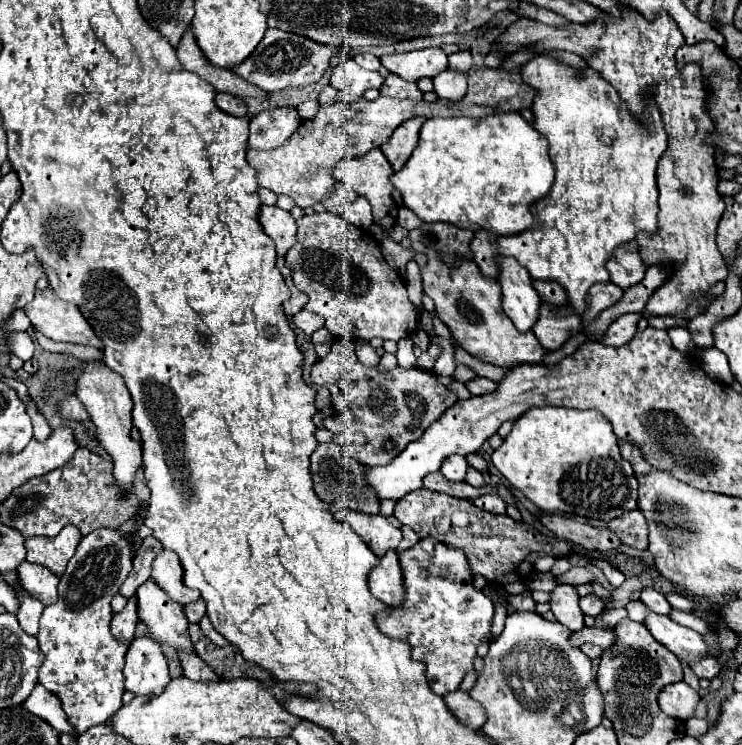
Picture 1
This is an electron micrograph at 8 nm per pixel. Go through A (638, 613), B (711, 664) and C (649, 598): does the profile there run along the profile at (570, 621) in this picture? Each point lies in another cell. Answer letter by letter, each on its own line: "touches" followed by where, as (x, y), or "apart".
A: apart
B: apart
C: apart

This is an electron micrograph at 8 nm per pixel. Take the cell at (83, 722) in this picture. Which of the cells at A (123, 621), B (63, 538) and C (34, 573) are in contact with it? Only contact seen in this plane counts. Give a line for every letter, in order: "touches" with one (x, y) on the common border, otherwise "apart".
A: touches (112, 632)
B: touches (72, 555)
C: touches (57, 593)

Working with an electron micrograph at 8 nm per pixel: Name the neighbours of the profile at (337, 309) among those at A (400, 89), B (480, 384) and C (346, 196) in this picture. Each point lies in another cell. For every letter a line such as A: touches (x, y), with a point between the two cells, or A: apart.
A: apart
B: apart
C: touches (333, 214)

